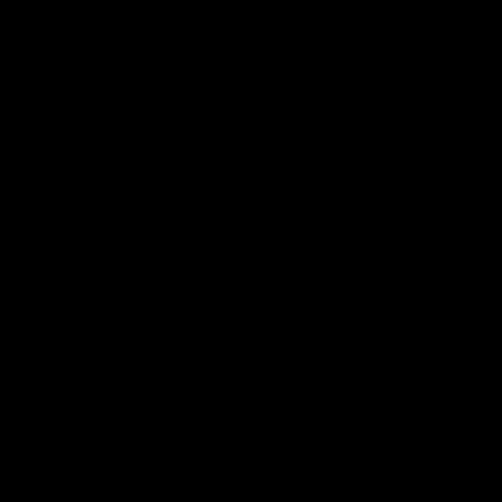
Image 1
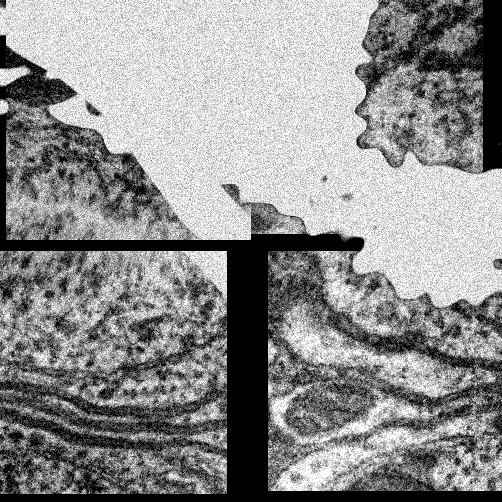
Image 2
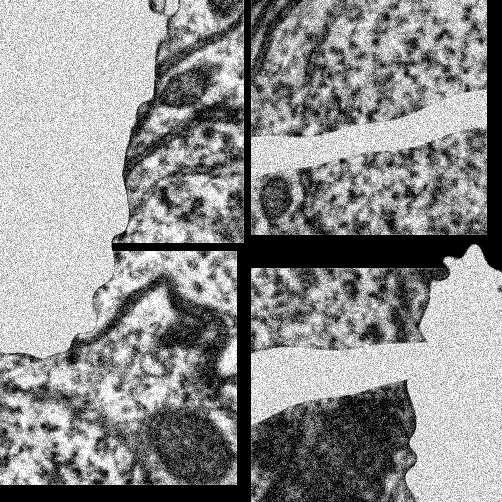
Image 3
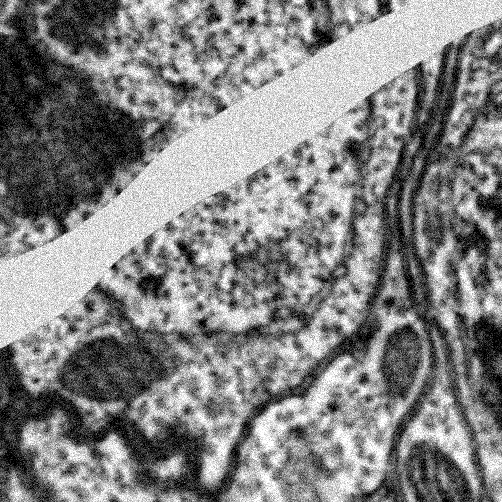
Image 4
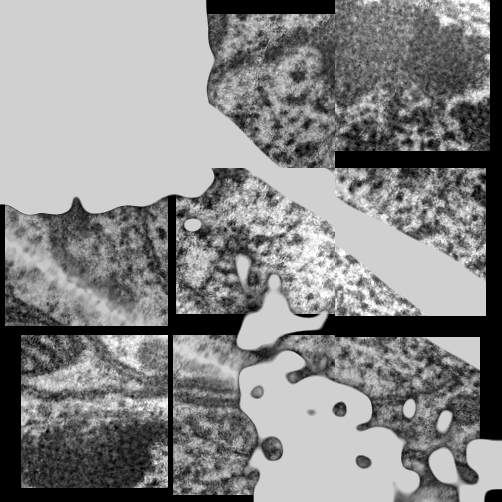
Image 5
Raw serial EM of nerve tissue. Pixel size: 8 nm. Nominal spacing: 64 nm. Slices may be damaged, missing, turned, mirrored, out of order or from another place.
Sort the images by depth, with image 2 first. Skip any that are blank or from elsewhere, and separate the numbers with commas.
2, 5, 3, 4

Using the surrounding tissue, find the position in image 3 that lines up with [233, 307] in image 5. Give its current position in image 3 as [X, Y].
[175, 185]

